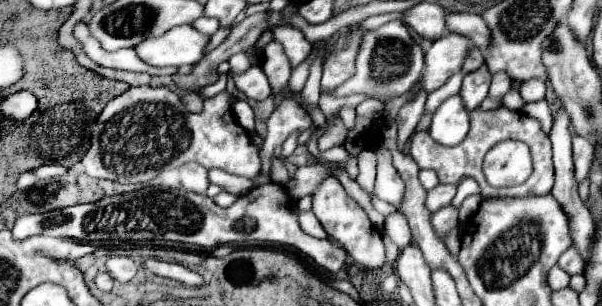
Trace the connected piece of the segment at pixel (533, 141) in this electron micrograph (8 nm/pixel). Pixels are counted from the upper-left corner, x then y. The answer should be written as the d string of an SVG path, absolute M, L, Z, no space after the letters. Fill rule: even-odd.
M498 107L494 111L472 111L474 119L470 125L470 133L468 137L454 145L454 147L444 147L440 143L436 143L428 133L420 133L416 131L412 135L412 159L418 163L420 169L432 169L436 171L440 183L460 183L462 177L474 177L482 189L482 195L488 197L526 197L526 195L546 195L550 193L552 185L554 185L554 167L552 167L552 149L550 149L550 141L548 135L542 131L540 123L532 117L528 117L526 113L520 111L510 111L506 107ZM502 139L518 139L524 141L530 151L534 153L534 173L532 179L528 179L526 183L512 187L512 189L494 189L486 183L486 179L482 177L482 159L488 153L488 149L492 145L496 145Z

